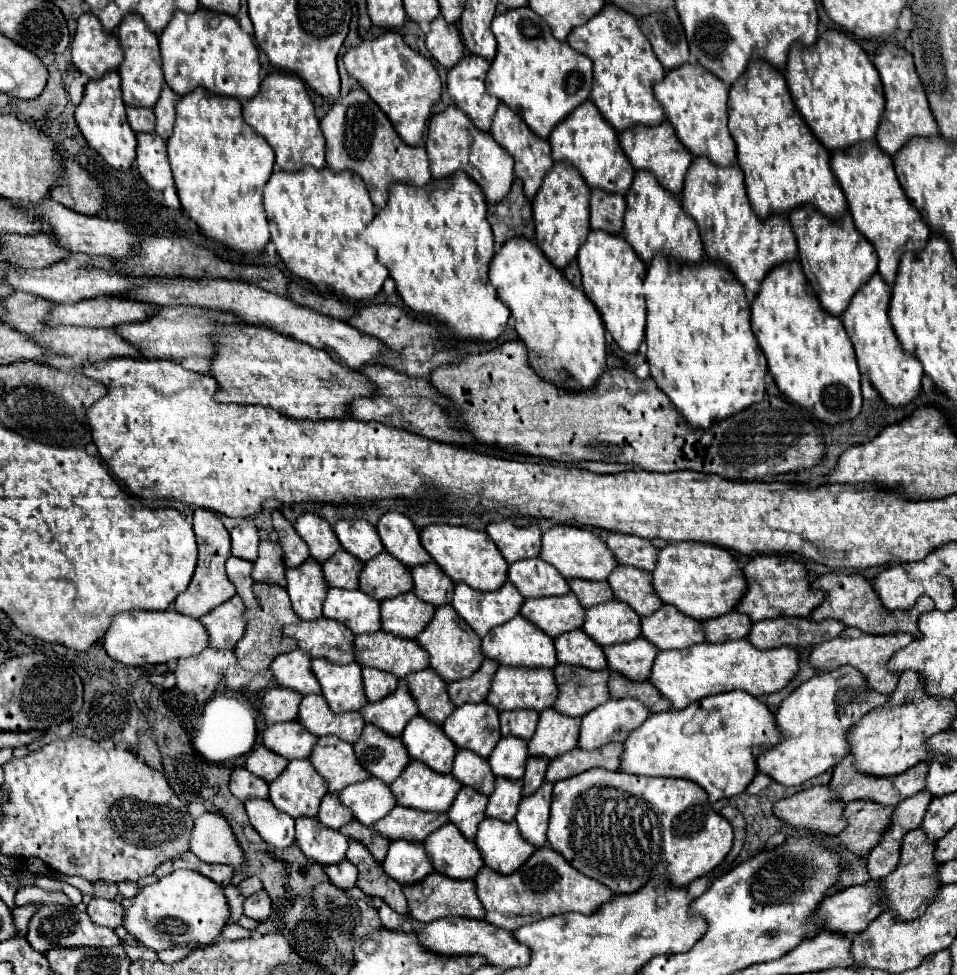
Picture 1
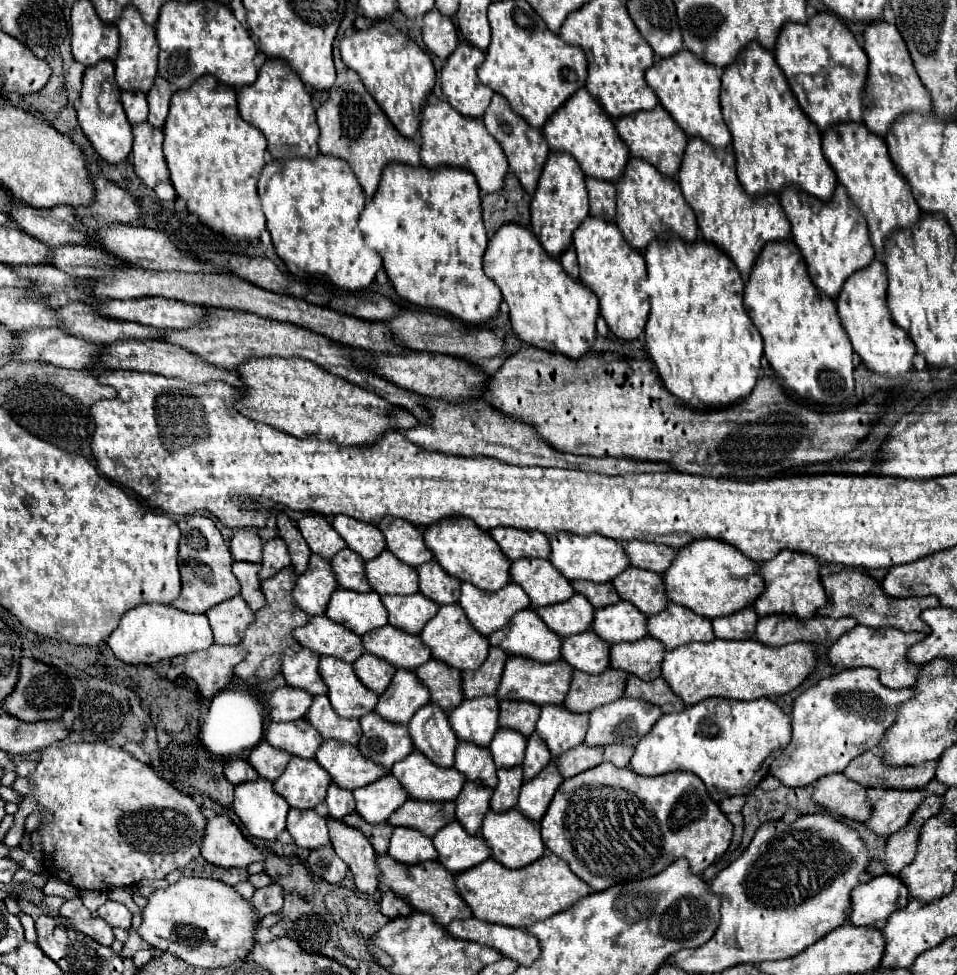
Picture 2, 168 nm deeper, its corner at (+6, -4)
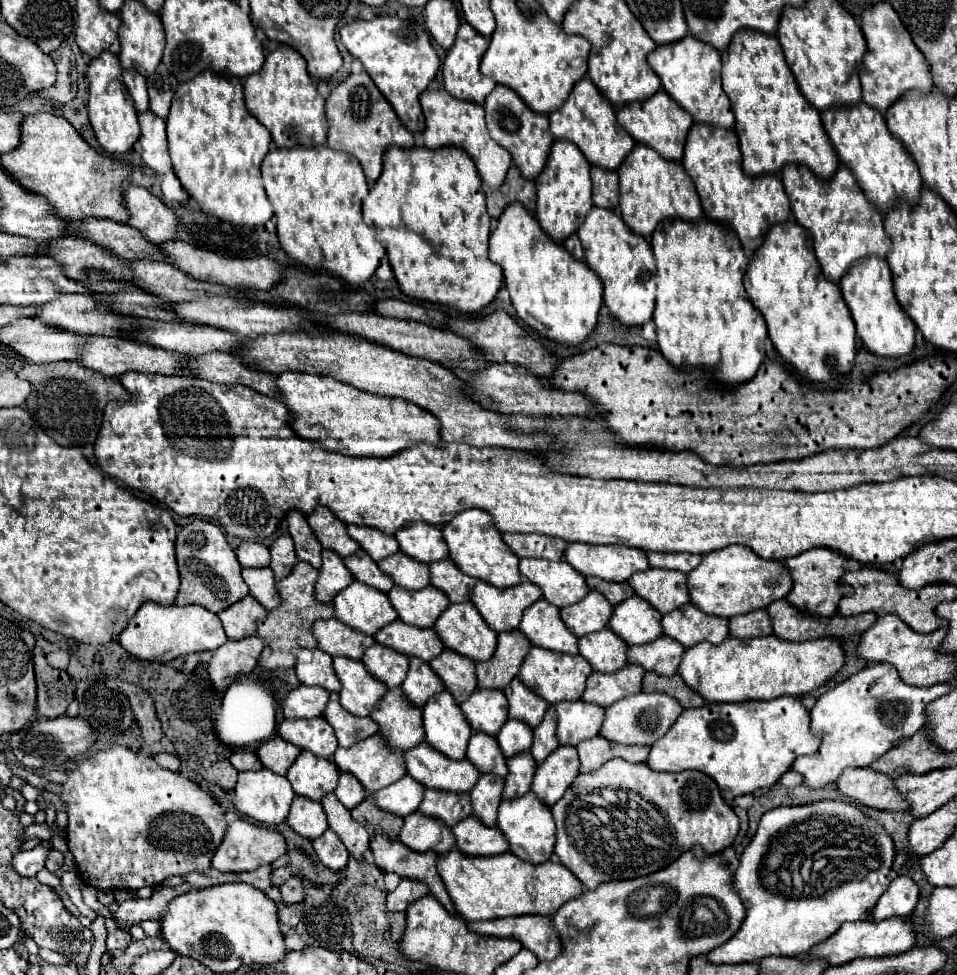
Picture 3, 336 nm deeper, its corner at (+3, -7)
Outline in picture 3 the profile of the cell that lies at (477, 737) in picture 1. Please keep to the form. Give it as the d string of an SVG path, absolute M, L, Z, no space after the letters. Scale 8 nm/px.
M474 691L460 705L468 725L472 731L480 731L486 735L498 735L500 727L506 723L506 697L502 691Z

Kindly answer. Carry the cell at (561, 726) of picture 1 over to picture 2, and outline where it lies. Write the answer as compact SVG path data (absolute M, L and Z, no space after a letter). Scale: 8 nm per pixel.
M543 706L537 722L539 736L547 742L551 756L557 758L569 748L579 746L585 740L589 728L589 714L577 714L561 706Z

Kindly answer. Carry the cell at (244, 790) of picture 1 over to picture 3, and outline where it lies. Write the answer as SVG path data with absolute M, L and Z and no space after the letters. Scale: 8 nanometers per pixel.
M234 751L234 755L230 757L230 763L236 771L258 771L262 769L262 763L258 761L256 753L254 751Z

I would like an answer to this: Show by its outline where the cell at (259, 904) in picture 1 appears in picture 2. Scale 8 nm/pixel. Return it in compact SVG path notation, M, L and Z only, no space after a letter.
M273 882L265 888L259 888L253 894L251 904L259 912L261 918L267 916L267 914L273 914L273 912L281 912L281 908L283 908L283 888L281 888L281 884Z

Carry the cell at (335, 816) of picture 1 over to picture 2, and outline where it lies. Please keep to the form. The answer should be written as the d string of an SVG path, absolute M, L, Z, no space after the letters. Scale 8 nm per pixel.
M331 782L329 790L327 790L327 798L325 798L327 806L329 806L329 816L341 820L345 814L355 810L355 798L351 790L343 790L337 784Z

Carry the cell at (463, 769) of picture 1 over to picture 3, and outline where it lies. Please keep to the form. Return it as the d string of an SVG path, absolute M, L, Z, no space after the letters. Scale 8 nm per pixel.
M472 733L470 743L468 743L468 751L466 751L466 759L480 773L492 773L492 775L498 775L498 777L508 775L506 759L504 759L502 751L498 751L496 737L482 735L482 733Z

